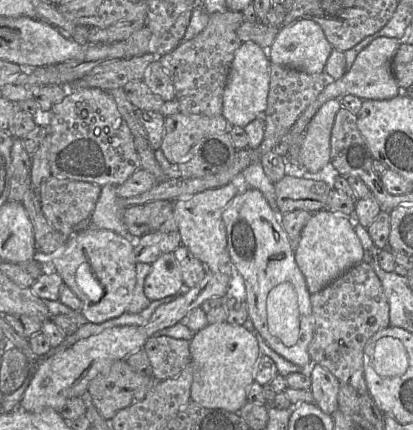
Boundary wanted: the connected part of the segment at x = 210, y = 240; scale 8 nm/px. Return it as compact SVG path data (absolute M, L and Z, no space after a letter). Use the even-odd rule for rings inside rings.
M242 174L237 175L224 186L206 189L188 198L174 201L173 211L181 237L181 244L204 264L207 271L229 276L233 276L236 271L230 259L222 213L238 194L239 185L242 187L247 185Z

